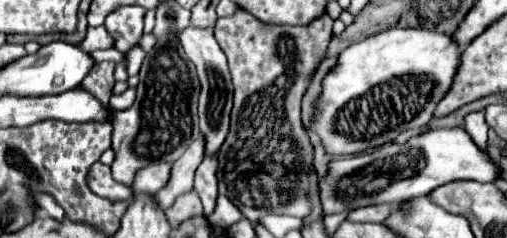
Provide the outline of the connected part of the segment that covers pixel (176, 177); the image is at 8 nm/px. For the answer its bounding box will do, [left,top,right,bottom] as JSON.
[153,138,205,210]

